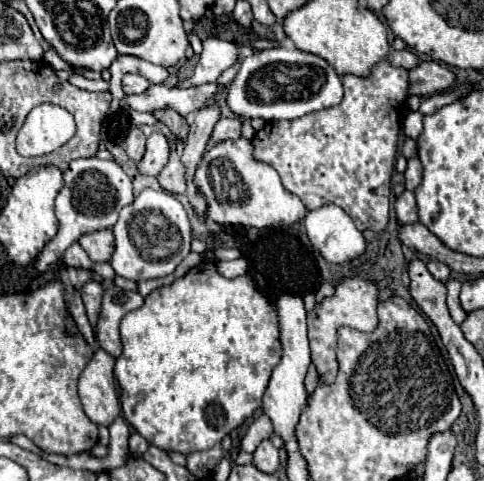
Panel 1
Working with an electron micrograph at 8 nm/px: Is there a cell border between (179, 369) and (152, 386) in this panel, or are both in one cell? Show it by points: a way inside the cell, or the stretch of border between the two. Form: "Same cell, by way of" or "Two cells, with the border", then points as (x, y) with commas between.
Same cell, by way of (160, 368)

